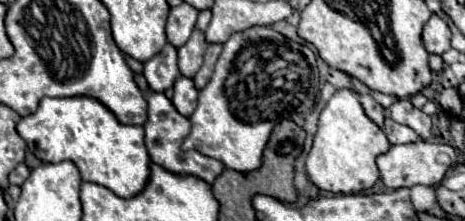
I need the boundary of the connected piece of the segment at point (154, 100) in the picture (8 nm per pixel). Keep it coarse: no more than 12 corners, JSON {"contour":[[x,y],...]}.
{"contour":[[147,93],[145,147],[173,173],[213,183],[225,165],[181,151],[191,121],[165,93]]}

